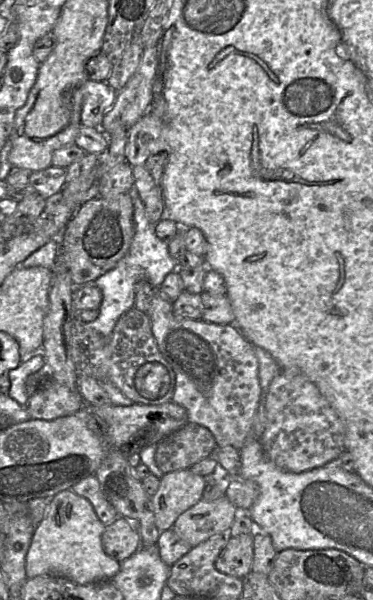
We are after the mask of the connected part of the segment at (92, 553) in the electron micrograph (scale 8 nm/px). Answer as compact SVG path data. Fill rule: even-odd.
M72 489L54 495L42 521L36 526L25 559L27 578L48 574L67 578L78 584L111 580L120 562L107 555L102 547L103 524L86 498Z

